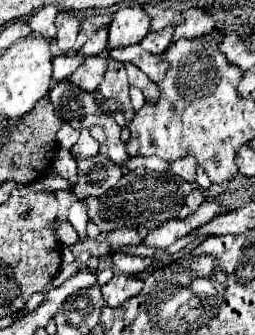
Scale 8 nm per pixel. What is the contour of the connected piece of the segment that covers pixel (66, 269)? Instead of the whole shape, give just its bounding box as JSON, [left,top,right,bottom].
[43,262,79,293]

